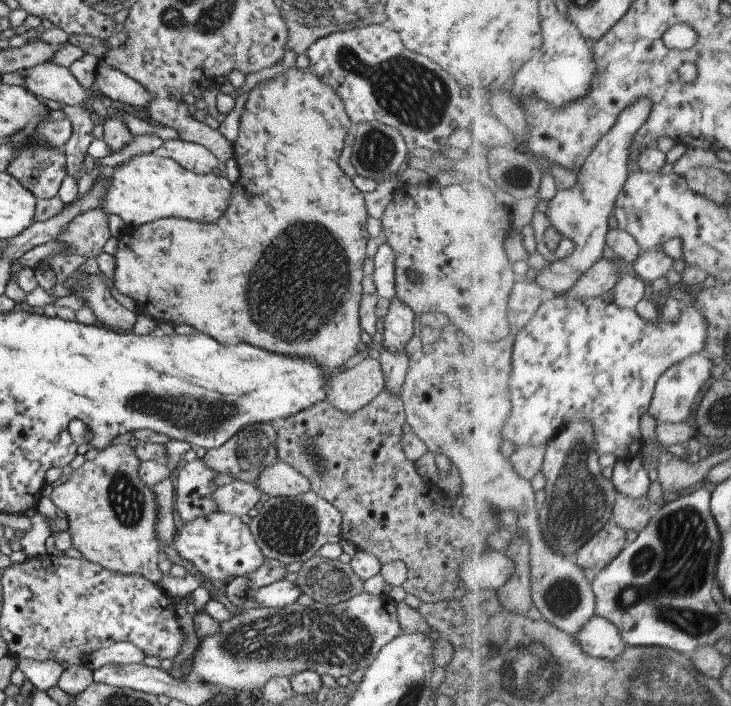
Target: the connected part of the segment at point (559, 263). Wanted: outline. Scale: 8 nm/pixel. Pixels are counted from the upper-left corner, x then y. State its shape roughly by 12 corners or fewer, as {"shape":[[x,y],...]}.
{"shape":[[639,98],[597,145],[578,183],[546,217],[576,244],[535,282],[567,295],[603,258],[609,218],[629,176],[635,134],[653,102]]}

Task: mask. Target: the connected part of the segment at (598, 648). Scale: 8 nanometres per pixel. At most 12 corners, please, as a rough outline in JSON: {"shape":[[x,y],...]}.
{"shape":[[597,614],[574,637],[593,658],[627,648],[618,626]]}

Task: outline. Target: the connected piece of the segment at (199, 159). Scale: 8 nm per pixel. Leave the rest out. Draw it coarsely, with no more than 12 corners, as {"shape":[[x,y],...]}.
{"shape":[[179,138],[163,141],[167,158],[193,174],[209,174],[215,155]]}

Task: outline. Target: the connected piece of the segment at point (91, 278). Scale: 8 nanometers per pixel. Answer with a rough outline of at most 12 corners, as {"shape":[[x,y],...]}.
{"shape":[[82,272],[68,290],[107,328],[129,332],[136,315],[99,275]]}

